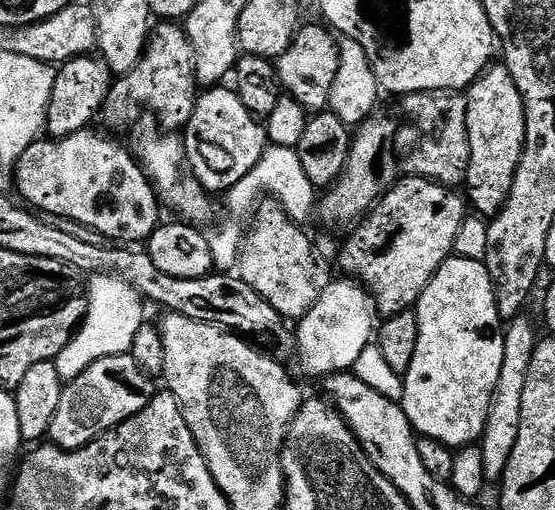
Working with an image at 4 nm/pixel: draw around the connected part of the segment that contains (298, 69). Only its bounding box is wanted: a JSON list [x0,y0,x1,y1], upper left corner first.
[276,23,340,114]

